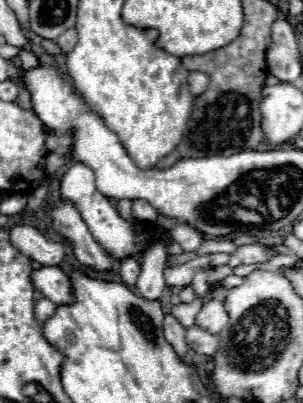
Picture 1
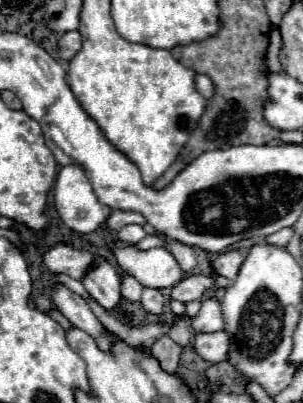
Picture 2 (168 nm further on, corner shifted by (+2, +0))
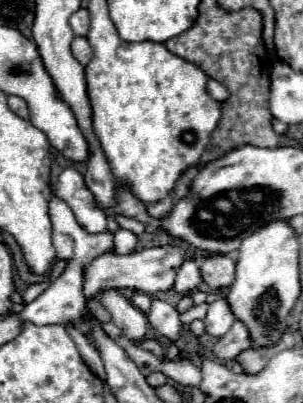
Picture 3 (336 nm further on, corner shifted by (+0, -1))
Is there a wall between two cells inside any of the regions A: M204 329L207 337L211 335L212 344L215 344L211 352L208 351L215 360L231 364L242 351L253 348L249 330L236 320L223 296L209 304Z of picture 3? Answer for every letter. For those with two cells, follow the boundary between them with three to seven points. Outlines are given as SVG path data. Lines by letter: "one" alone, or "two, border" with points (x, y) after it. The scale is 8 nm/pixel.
A: two, border (235, 319), (222, 336), (213, 340)

